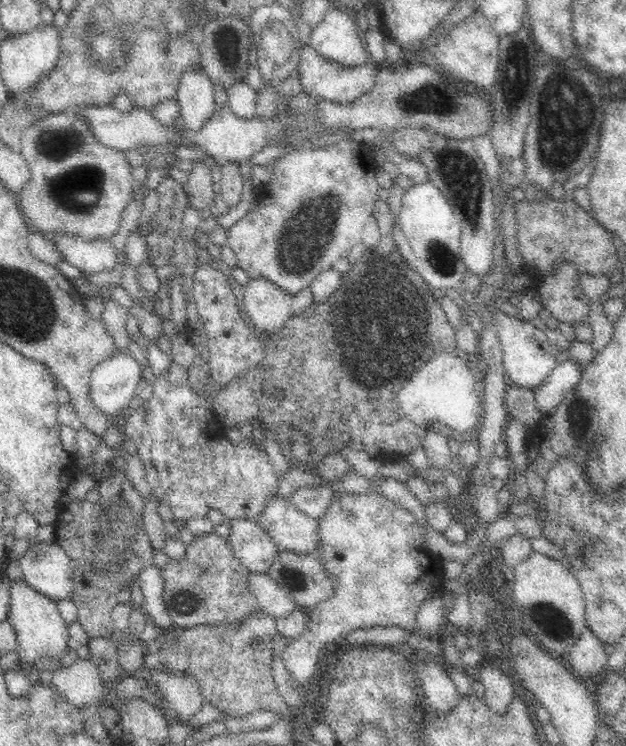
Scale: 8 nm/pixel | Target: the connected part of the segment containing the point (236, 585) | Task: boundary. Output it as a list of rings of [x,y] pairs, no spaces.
[[[215,532],[197,536],[187,546],[187,555],[183,561],[172,560],[172,564],[162,568],[166,581],[164,601],[174,627],[188,629],[221,622],[235,623],[248,613],[260,609],[253,594],[247,589],[248,571],[226,539]]]

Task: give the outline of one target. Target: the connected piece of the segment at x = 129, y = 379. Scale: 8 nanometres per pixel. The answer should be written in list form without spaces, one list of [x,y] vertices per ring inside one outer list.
[[[116,349],[90,376],[90,397],[111,419],[130,403],[143,384],[143,366],[128,349]]]

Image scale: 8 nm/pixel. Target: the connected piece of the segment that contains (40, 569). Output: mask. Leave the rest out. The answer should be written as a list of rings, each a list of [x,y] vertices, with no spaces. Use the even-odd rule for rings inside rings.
[[[42,543],[30,545],[26,553],[18,558],[18,566],[21,567],[21,579],[26,581],[34,590],[42,596],[57,602],[70,599],[74,590],[73,565],[66,551],[57,543]]]

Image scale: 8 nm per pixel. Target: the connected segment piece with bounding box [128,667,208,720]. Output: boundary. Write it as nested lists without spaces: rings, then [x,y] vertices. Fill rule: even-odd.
[[[142,667],[128,676],[157,686],[172,711],[185,720],[189,720],[208,703],[203,696],[199,679],[194,674],[172,674]]]

